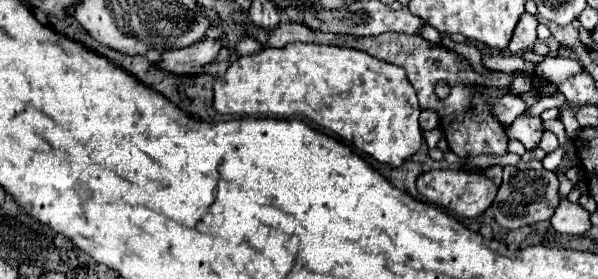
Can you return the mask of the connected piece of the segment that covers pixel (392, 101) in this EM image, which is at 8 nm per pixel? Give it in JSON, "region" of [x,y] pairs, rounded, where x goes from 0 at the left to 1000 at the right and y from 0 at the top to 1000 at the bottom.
{"region":[[[493,151],[473,172],[443,172],[433,194],[403,201],[383,237],[376,272],[370,272],[360,308],[356,380],[370,409],[400,416],[507,416],[540,466],[564,480],[604,545],[624,559],[630,581],[651,595],[671,595],[677,573],[694,559],[707,516],[694,323],[681,301],[681,265],[661,229],[627,215],[614,186],[567,165],[533,165]]]}

